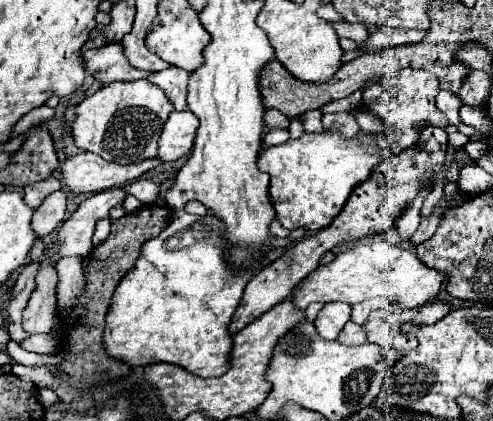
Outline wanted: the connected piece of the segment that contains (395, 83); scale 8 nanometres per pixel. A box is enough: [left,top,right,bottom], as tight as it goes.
[363,69,449,153]

